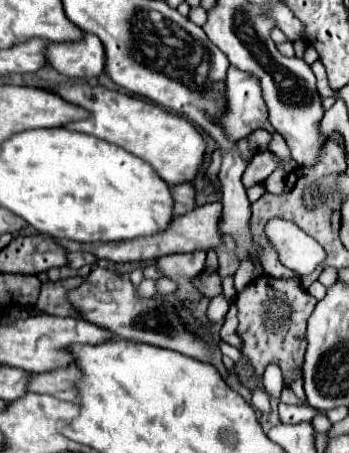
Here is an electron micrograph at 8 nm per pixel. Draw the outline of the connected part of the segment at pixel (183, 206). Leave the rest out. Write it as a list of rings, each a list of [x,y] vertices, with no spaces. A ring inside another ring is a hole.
[[[190,182],[174,184],[174,186],[170,186],[170,190],[172,190],[172,198],[174,198],[174,216],[186,214],[196,206],[194,204],[194,186]]]

